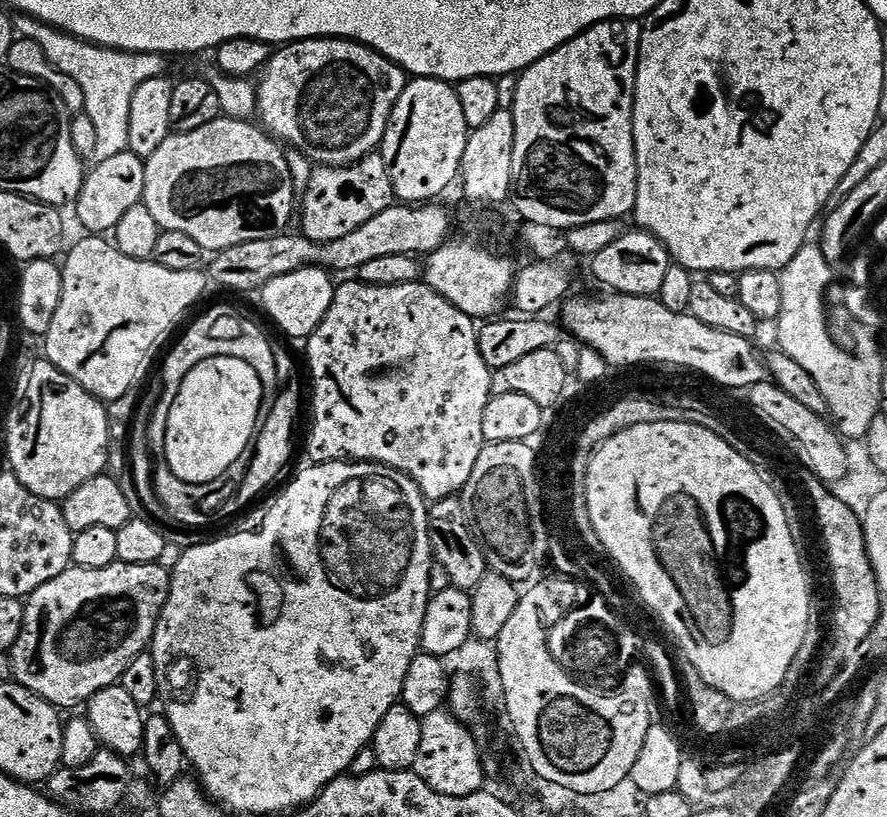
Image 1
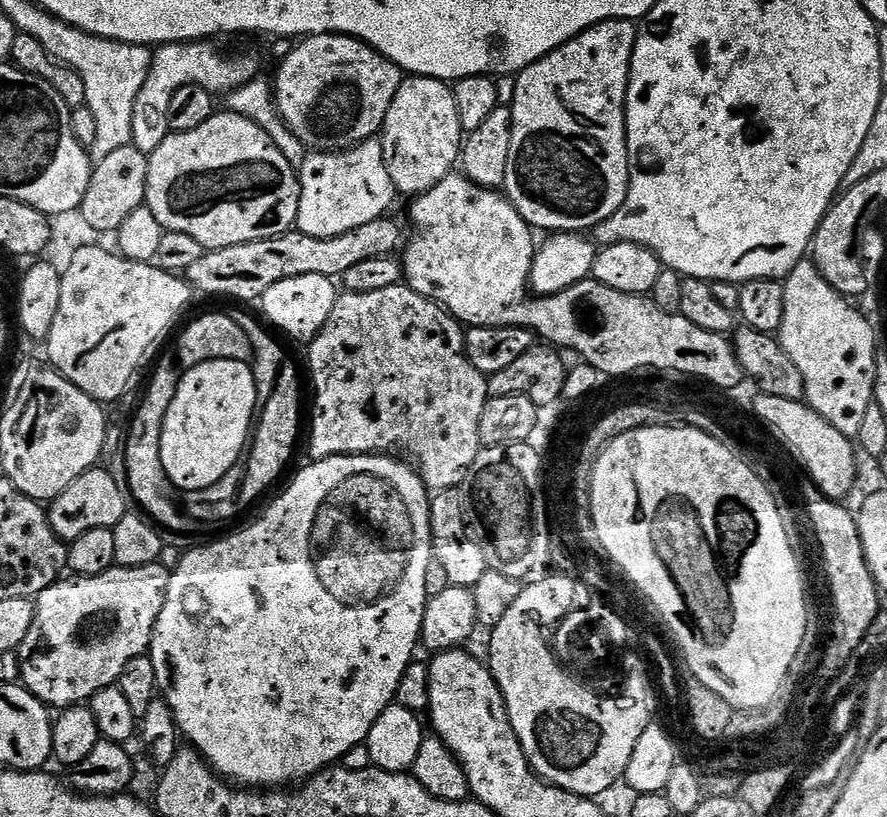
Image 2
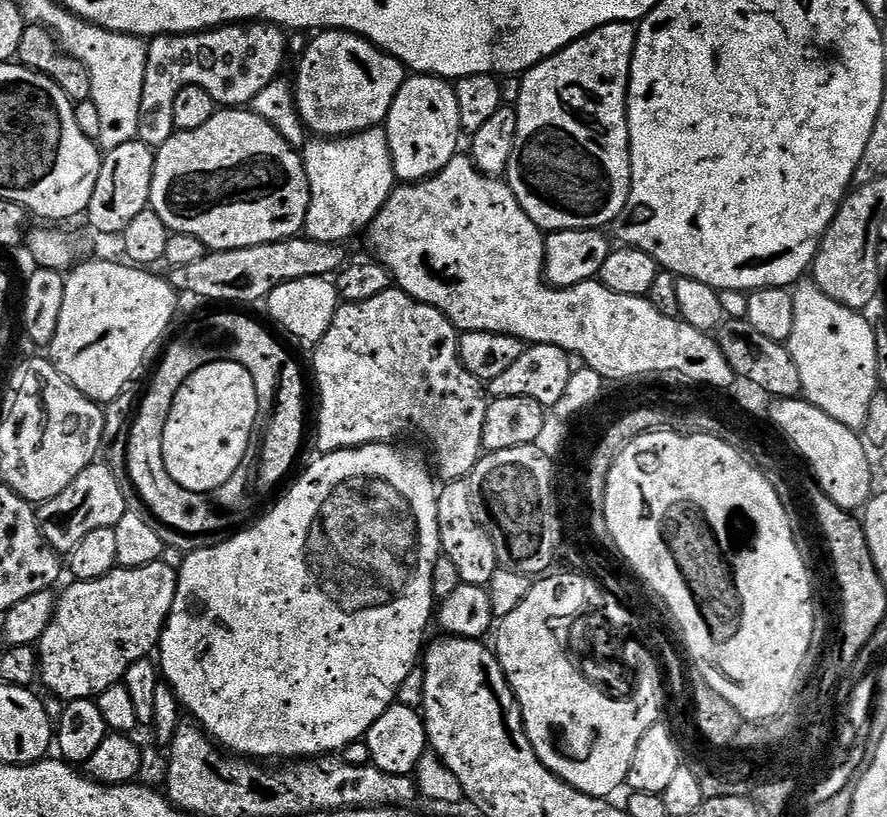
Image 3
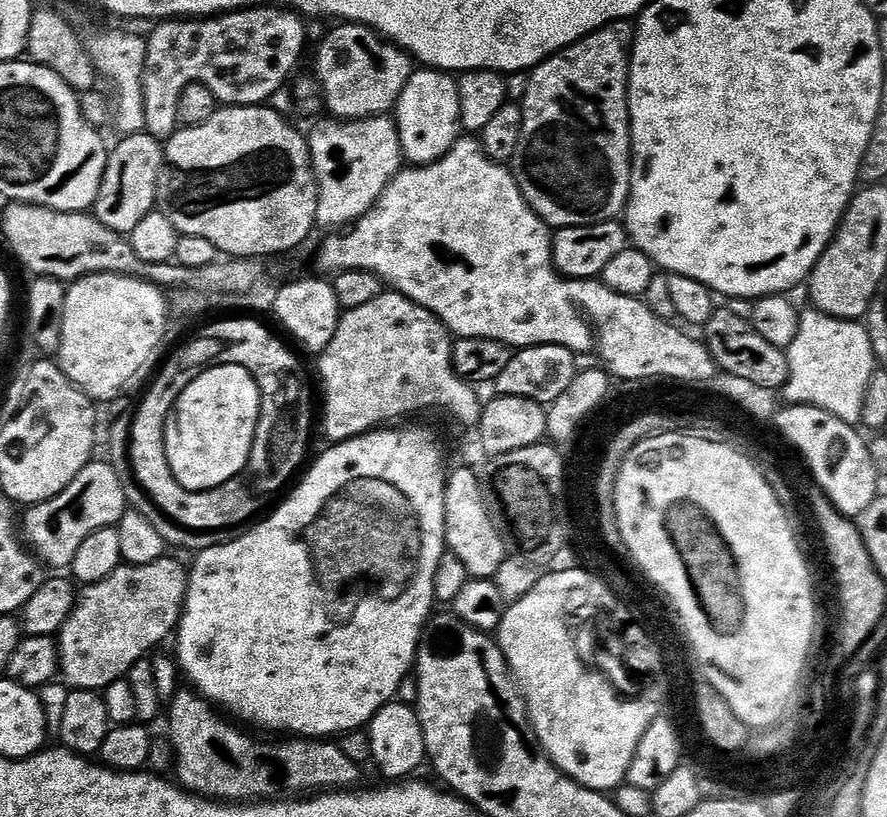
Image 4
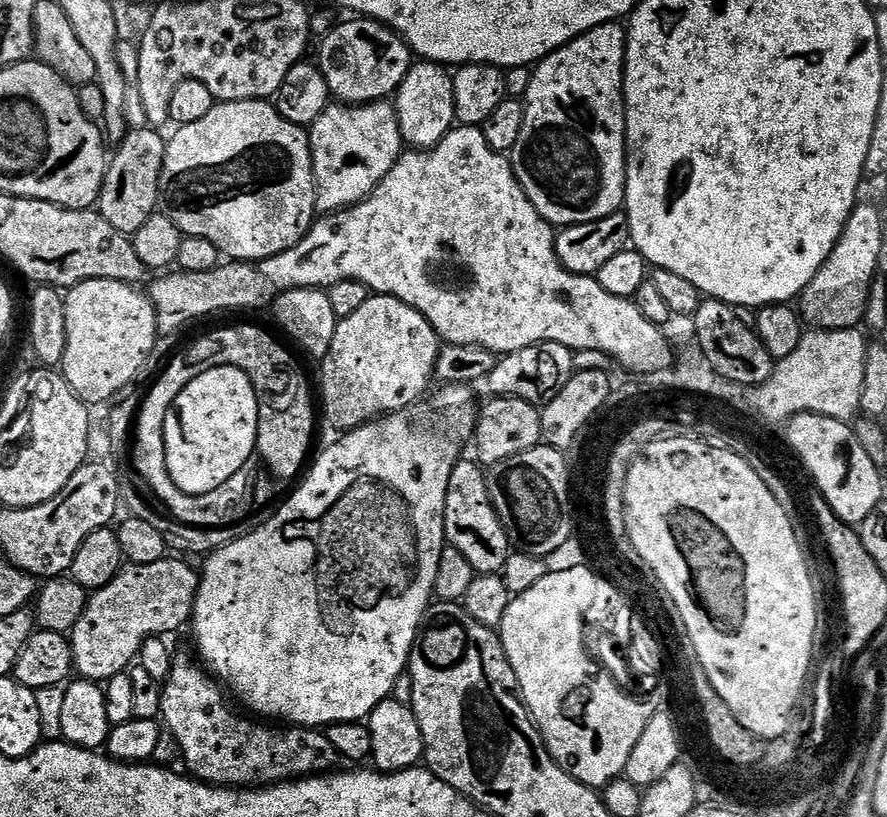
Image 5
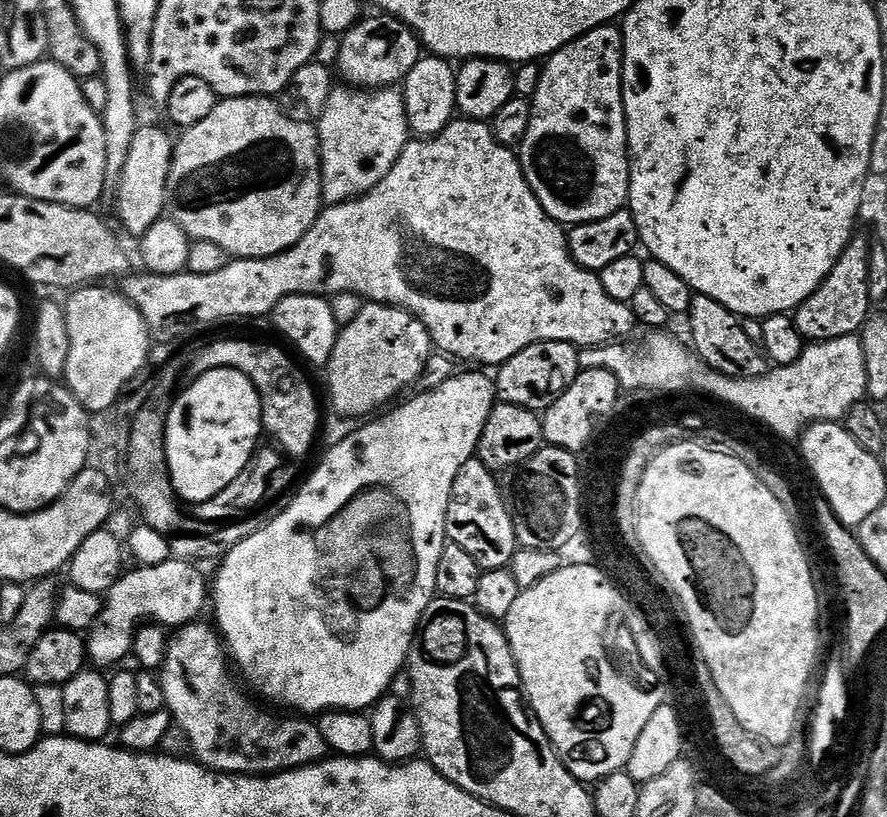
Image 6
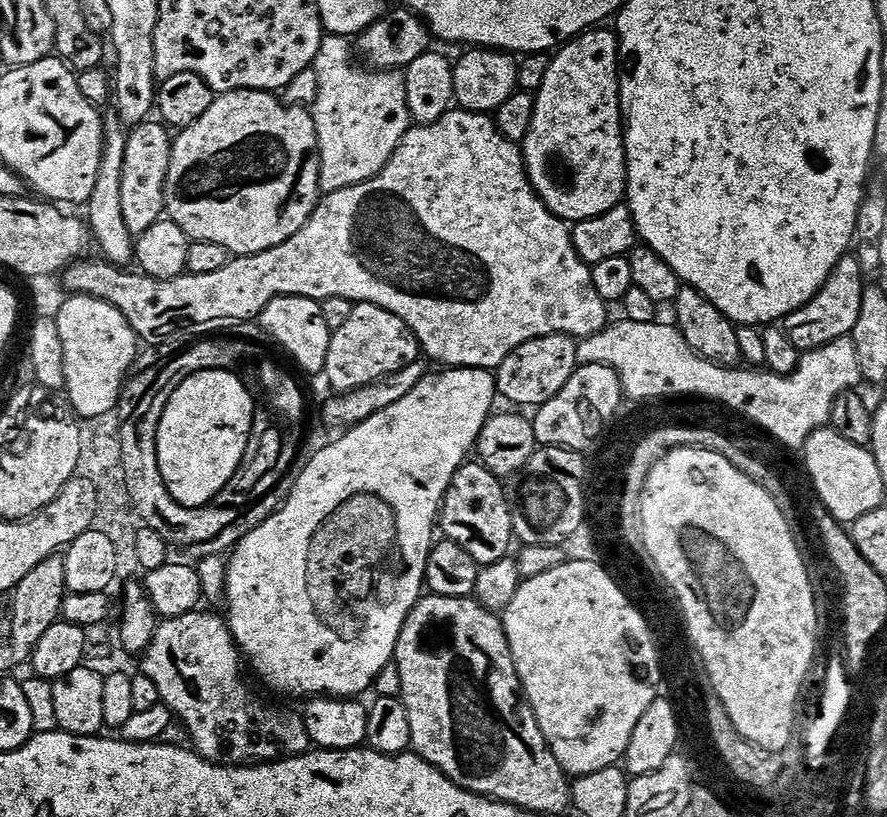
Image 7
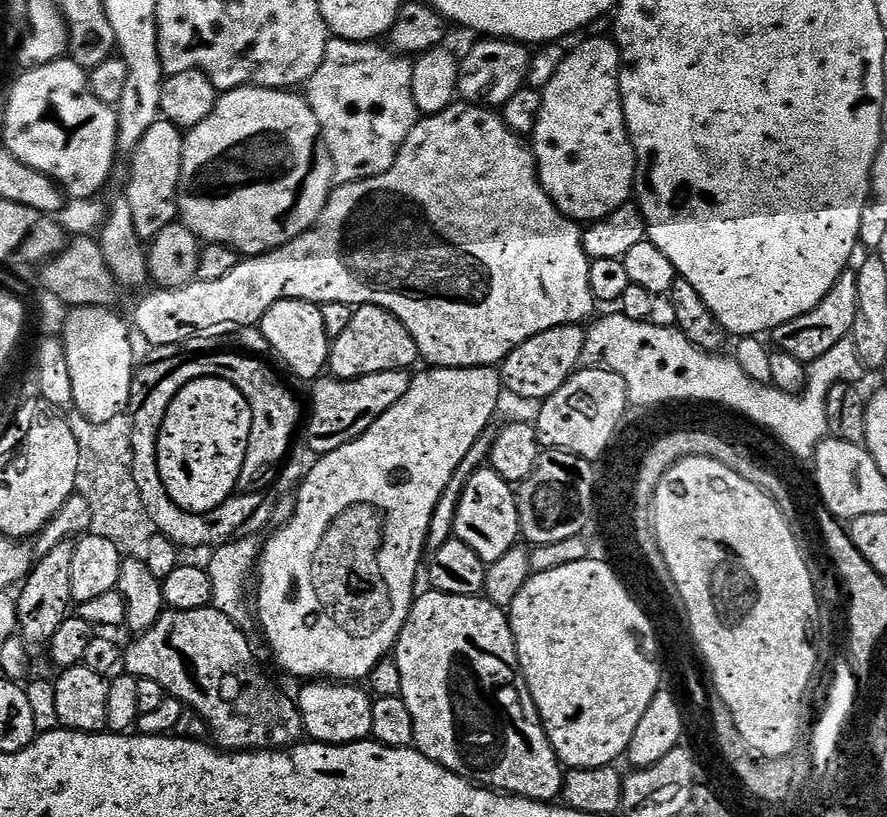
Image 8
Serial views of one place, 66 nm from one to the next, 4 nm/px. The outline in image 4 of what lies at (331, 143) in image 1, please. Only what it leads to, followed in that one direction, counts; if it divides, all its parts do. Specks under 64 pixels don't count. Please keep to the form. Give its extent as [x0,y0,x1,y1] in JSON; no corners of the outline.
[315,22,414,121]

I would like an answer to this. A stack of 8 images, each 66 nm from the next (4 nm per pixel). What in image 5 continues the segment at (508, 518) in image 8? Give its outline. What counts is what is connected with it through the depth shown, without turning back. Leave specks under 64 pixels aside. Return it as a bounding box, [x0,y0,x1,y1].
[444,458,510,574]

